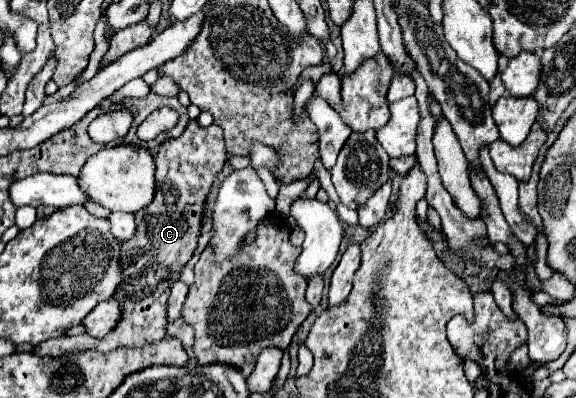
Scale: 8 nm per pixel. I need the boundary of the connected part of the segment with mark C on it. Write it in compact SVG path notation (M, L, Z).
M191 122L179 138L169 138L159 146L155 154L155 198L149 206L135 212L137 232L131 240L121 242L121 272L123 280L117 286L113 298L121 304L123 316L117 328L109 336L95 340L91 336L61 336L57 340L47 340L35 346L39 356L61 356L81 350L111 352L115 348L141 348L145 344L157 342L165 336L167 316L165 306L171 292L171 284L179 280L181 270L193 256L199 240L201 218L205 212L205 200L213 186L213 180L223 170L227 162L227 150L223 132L217 124L201 128Z

